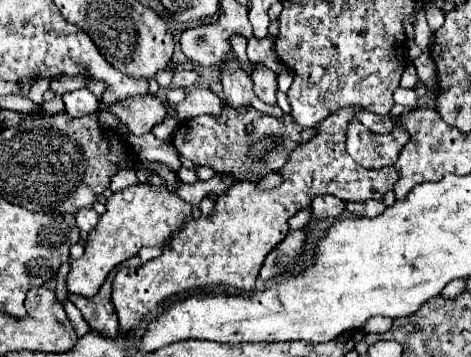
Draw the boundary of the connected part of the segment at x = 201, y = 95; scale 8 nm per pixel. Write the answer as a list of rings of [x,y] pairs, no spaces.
[[[191,88],[183,102],[167,104],[175,110],[179,120],[191,120],[201,114],[219,114],[223,110],[223,102],[209,88]]]

